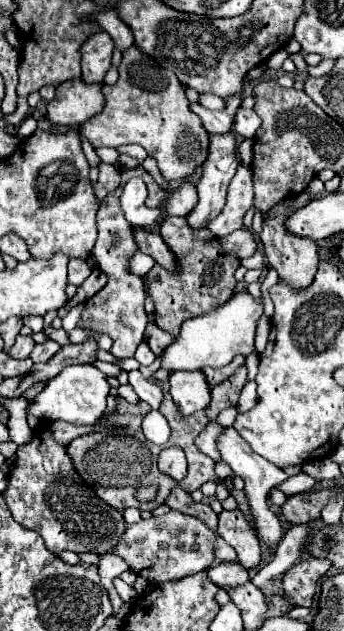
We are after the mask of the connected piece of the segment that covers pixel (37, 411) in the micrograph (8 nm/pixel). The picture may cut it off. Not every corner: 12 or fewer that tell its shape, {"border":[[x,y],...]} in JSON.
{"border":[[73,364],[49,380],[29,414],[95,424],[107,376]]}

